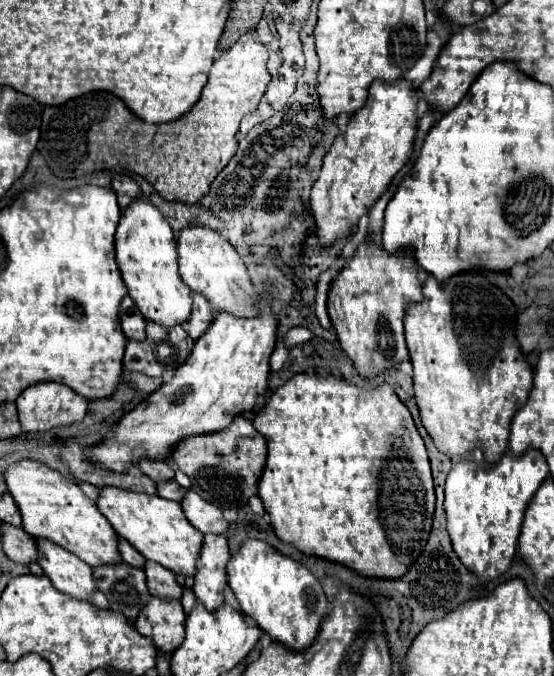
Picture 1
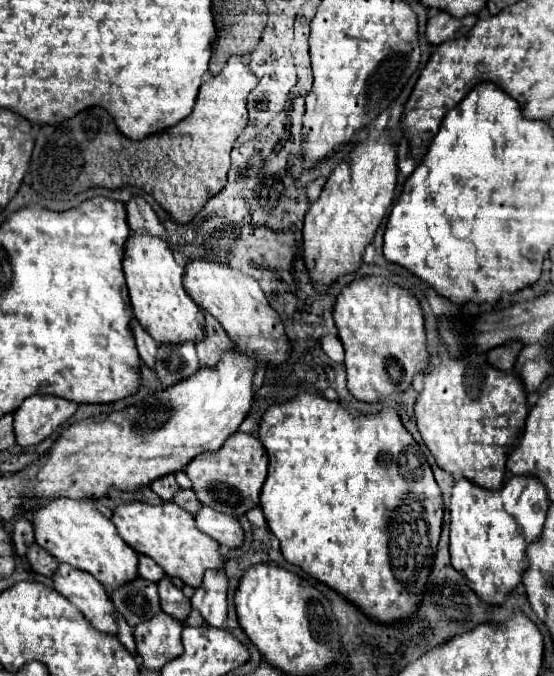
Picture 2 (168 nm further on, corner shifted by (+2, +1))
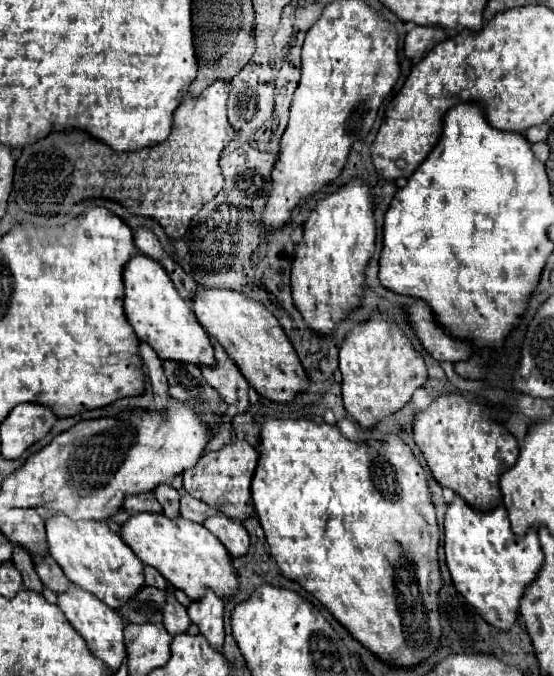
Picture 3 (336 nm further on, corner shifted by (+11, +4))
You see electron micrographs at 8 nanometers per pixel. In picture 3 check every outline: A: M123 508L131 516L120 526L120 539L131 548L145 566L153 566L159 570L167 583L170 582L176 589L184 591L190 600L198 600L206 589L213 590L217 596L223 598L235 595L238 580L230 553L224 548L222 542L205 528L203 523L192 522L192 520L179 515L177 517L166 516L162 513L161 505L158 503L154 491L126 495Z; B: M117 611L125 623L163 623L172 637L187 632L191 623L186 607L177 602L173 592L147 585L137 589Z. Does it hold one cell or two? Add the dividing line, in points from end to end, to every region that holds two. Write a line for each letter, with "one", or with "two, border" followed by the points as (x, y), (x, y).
A: two, border (161, 513), (138, 511), (131, 515)
B: two, border (165, 591), (163, 607), (161, 622)

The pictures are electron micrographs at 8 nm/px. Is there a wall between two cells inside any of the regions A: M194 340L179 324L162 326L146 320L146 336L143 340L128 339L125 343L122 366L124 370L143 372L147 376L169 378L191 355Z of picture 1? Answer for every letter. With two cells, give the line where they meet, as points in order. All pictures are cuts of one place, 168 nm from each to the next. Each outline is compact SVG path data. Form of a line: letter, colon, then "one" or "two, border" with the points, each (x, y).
A: one

